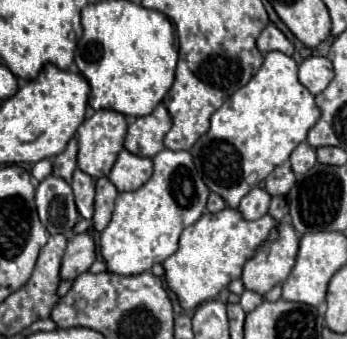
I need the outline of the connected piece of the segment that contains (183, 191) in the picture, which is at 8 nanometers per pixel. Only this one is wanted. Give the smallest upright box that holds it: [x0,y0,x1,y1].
[101,150,209,276]

